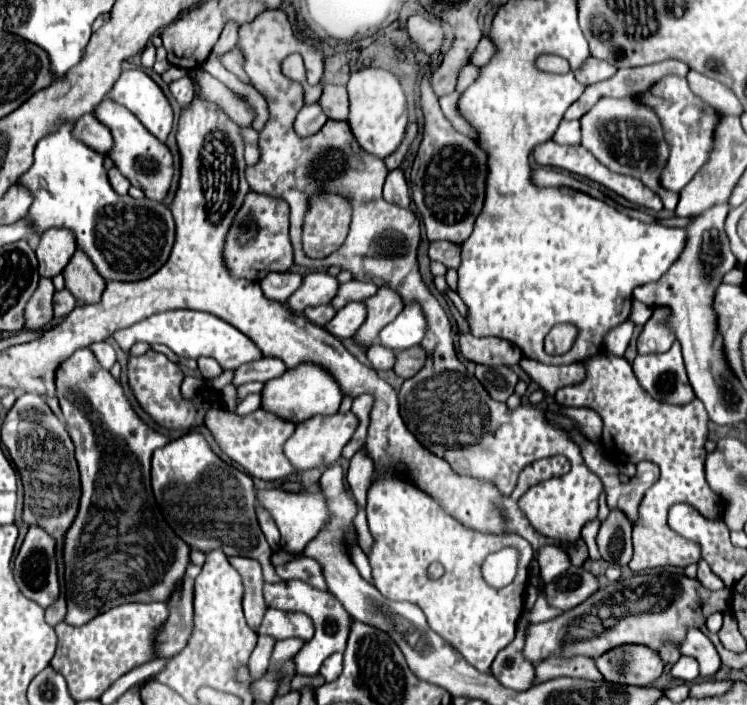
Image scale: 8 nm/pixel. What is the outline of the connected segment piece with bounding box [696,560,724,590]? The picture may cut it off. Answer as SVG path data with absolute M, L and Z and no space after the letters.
M704 560L698 562L698 576L696 576L696 580L700 580L700 582L702 582L706 588L710 588L710 590L720 590L720 588L724 588L722 580L710 570L710 566L708 566Z

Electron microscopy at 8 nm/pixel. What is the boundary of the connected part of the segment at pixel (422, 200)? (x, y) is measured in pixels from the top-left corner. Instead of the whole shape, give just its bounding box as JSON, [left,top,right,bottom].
[410,78,488,244]

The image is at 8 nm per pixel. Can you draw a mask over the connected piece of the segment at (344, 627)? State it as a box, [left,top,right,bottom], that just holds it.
[264,580,352,676]

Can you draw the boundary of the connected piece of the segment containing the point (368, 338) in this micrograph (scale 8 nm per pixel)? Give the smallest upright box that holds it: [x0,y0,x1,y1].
[356,286,404,346]

